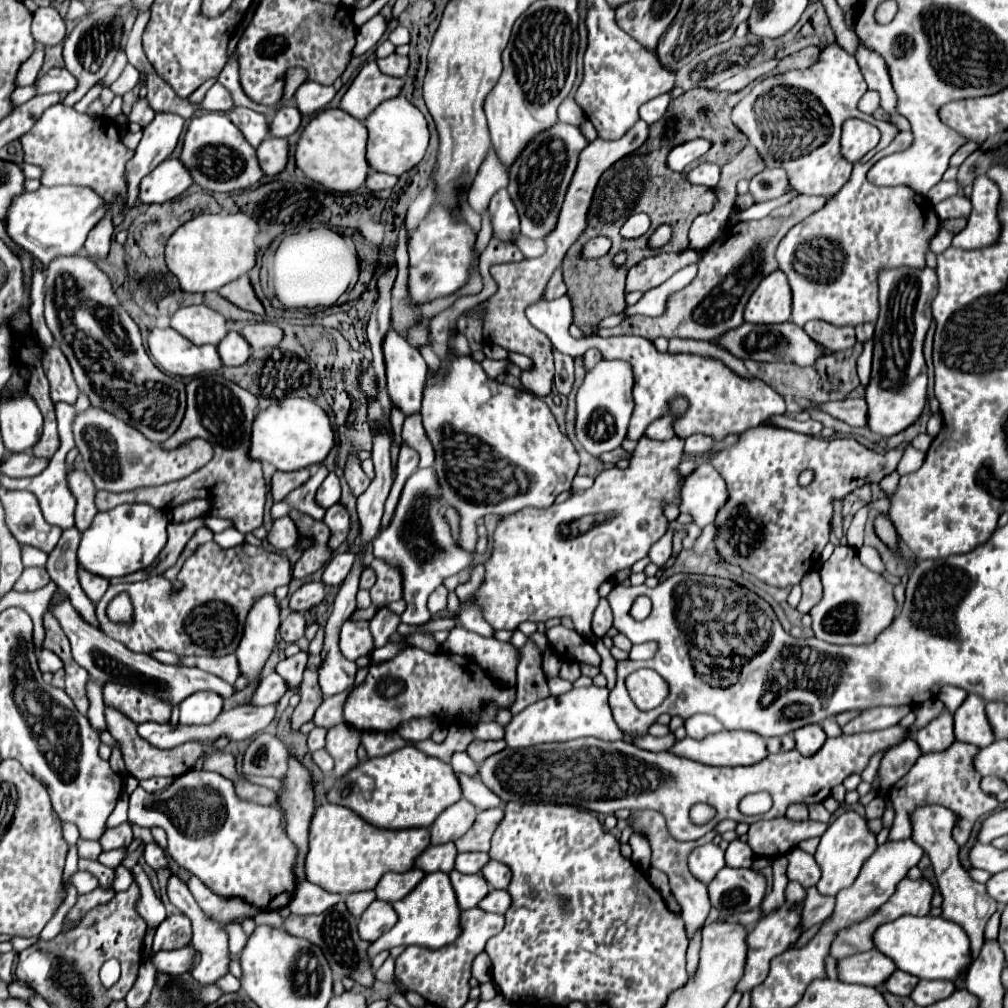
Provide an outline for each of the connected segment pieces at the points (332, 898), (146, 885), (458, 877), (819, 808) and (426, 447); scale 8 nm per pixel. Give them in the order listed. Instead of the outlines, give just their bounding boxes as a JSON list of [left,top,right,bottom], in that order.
[[289,881,343,915],[131,871,165,927],[451,871,489,909],[808,803,831,823],[403,413,435,467]]

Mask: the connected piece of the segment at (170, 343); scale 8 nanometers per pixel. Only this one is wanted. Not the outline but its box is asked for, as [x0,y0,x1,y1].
[147,327,223,377]

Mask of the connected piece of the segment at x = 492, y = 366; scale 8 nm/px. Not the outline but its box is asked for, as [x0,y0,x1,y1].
[481,359,507,379]

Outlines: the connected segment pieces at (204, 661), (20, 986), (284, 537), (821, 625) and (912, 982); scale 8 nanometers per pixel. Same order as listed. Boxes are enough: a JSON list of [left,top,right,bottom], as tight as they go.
[[181,655,239,683],[9,981,33,999],[267,515,299,551],[809,545,895,645],[883,971,917,995]]

